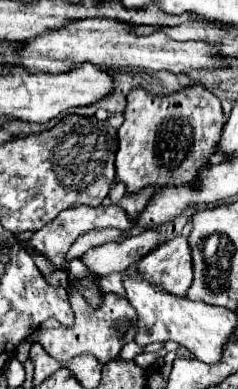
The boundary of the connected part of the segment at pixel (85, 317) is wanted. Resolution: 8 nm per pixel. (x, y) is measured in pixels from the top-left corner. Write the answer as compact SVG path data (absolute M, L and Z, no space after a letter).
M78 288L68 290L68 294L70 294L72 310L76 314L76 322L72 326L64 326L56 319L49 318L28 338L28 342L40 342L46 348L46 352L58 362L68 362L80 354L94 354L100 364L118 358L122 346L130 342L138 330L134 310L130 310L126 298L110 292L102 296L102 304L98 308L92 308Z

